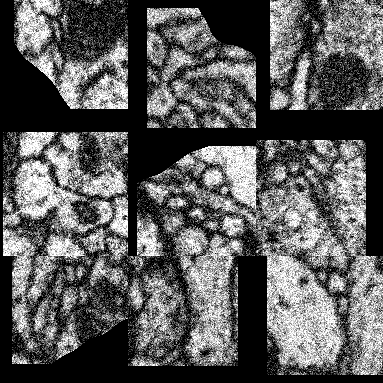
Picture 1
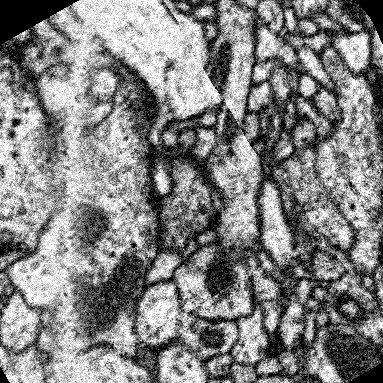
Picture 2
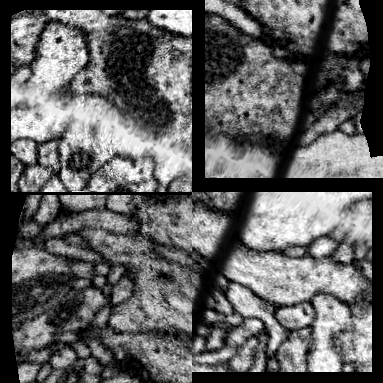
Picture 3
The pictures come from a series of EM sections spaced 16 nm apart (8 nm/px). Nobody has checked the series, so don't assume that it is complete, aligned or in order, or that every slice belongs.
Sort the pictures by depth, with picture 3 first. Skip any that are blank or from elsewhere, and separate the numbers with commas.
3, 1, 2

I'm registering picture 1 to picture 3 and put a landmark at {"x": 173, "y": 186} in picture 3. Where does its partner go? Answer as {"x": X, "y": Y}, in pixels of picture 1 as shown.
{"x": 161, "y": 354}

